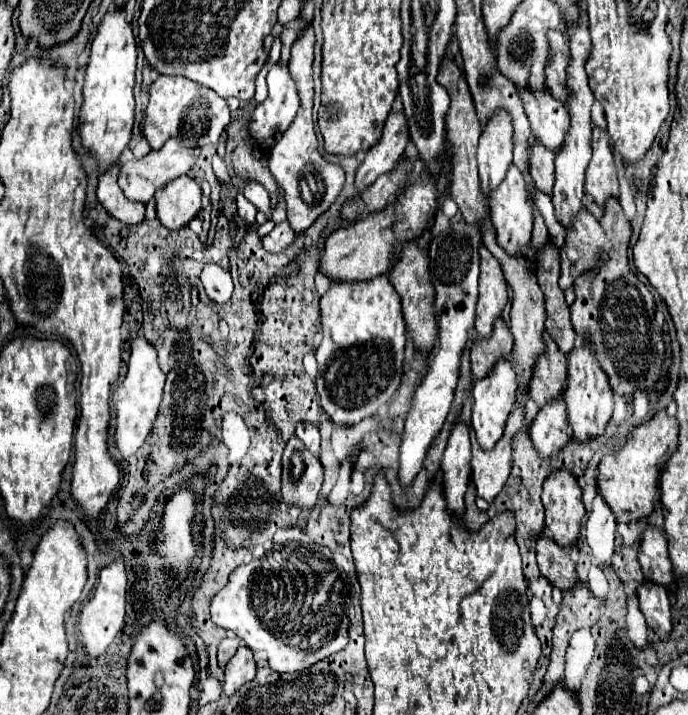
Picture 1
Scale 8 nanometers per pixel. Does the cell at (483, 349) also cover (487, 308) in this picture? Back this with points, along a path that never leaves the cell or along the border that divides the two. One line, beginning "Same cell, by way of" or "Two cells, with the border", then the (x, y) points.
Two cells, with the border (476, 337), (489, 339), (489, 337), (493, 334), (493, 327), (495, 326), (495, 323), (501, 318)

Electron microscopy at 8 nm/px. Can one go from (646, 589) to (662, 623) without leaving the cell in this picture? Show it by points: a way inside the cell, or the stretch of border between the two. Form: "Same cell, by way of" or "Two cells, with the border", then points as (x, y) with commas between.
Same cell, by way of (647, 601), (653, 614)

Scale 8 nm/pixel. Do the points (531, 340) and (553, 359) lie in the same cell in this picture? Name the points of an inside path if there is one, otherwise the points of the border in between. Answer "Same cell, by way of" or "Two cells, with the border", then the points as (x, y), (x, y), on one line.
Two cells, with the border (530, 397), (529, 387), (533, 378), (533, 371), (537, 361), (541, 358), (541, 355), (544, 355), (546, 349), (544, 340), (544, 332), (546, 332)

